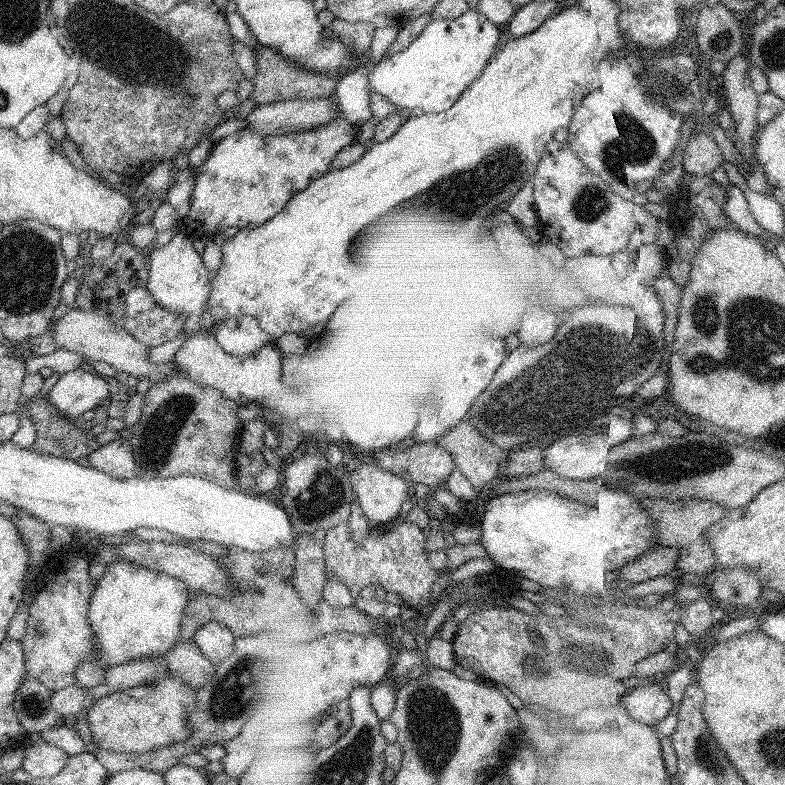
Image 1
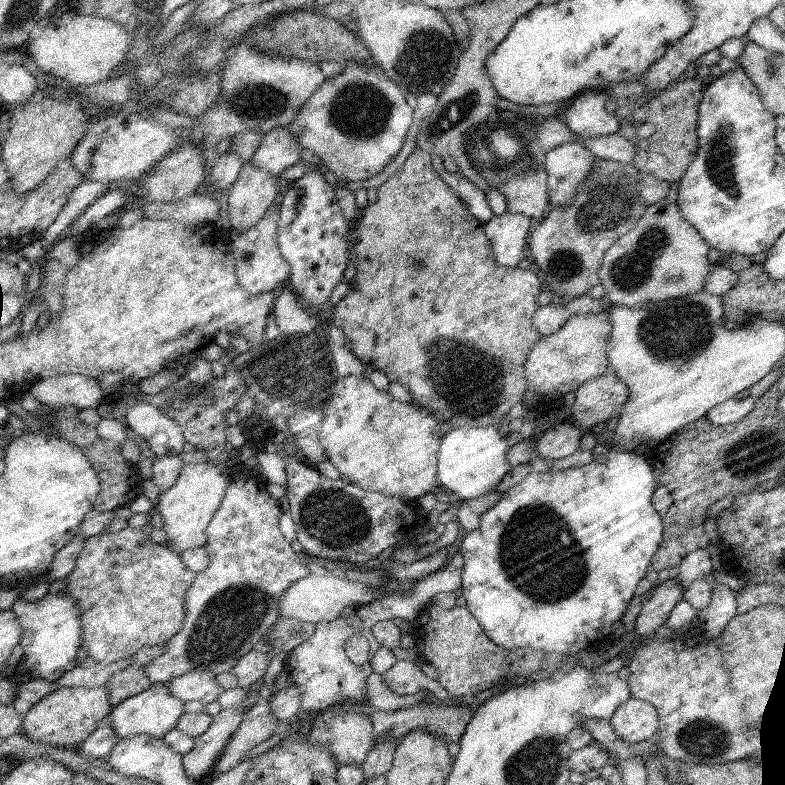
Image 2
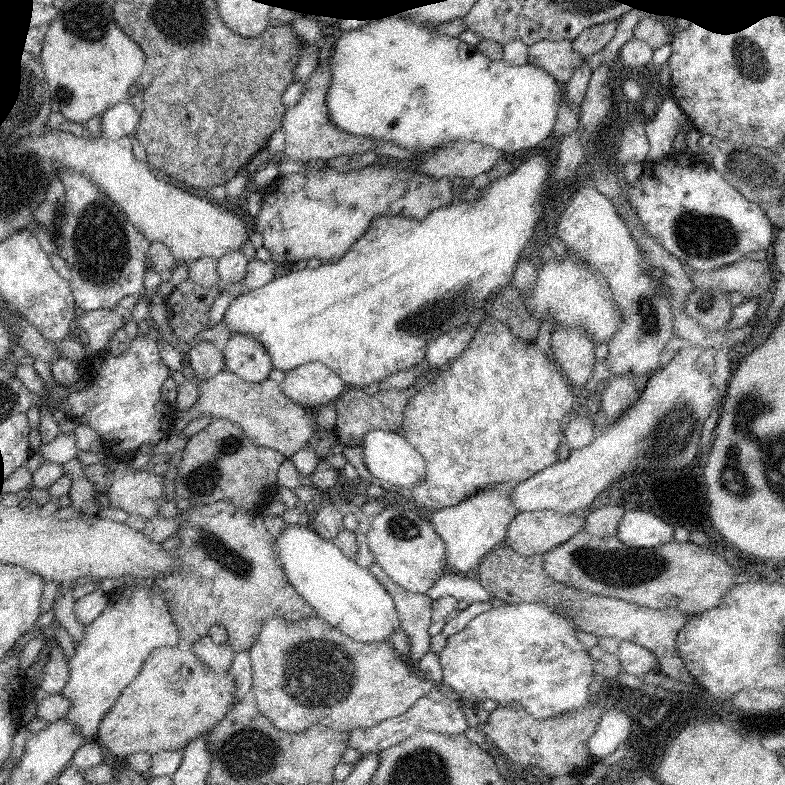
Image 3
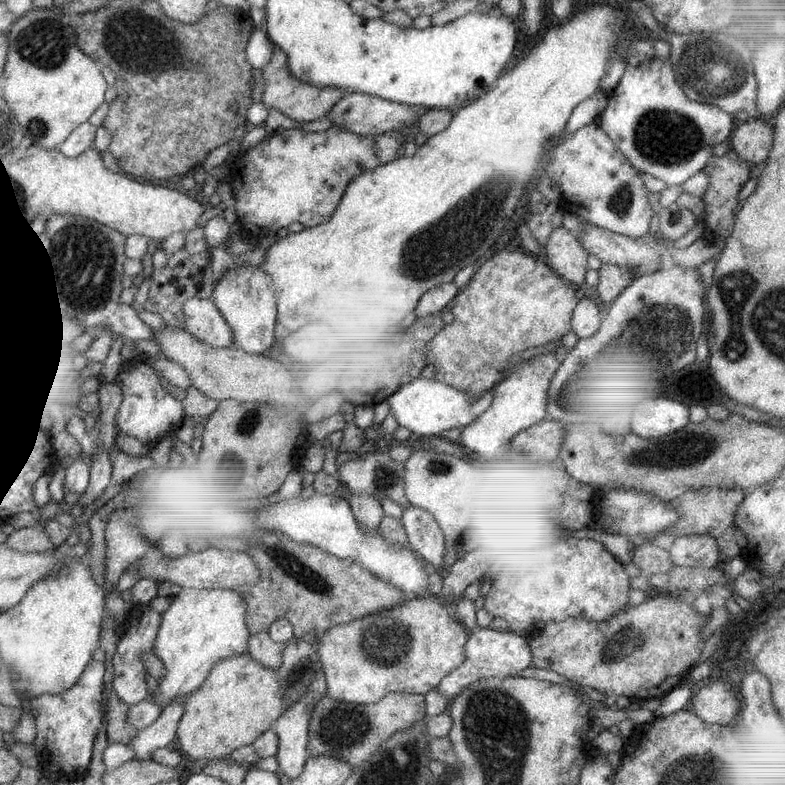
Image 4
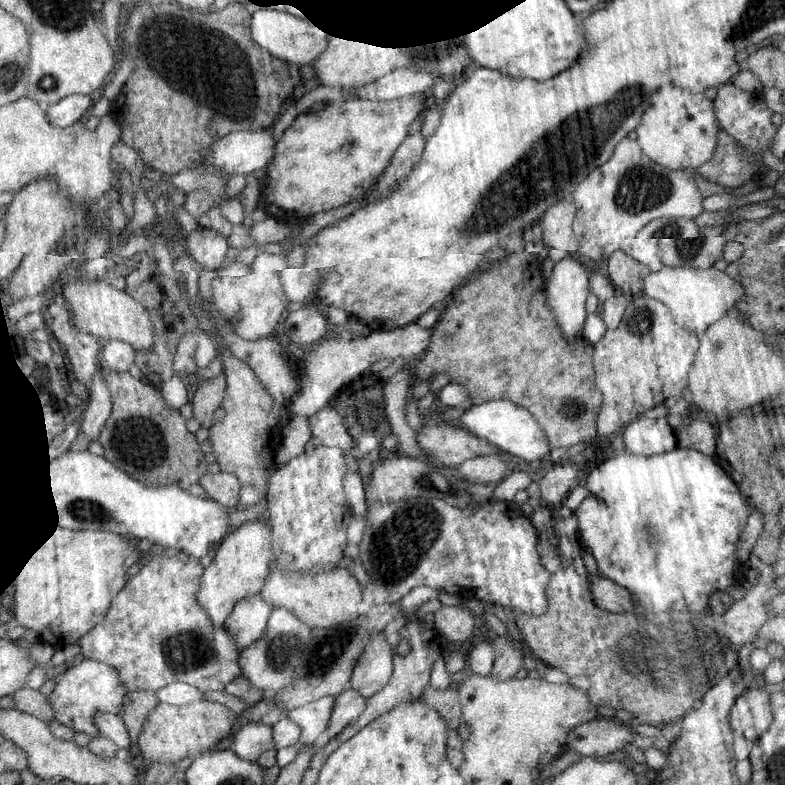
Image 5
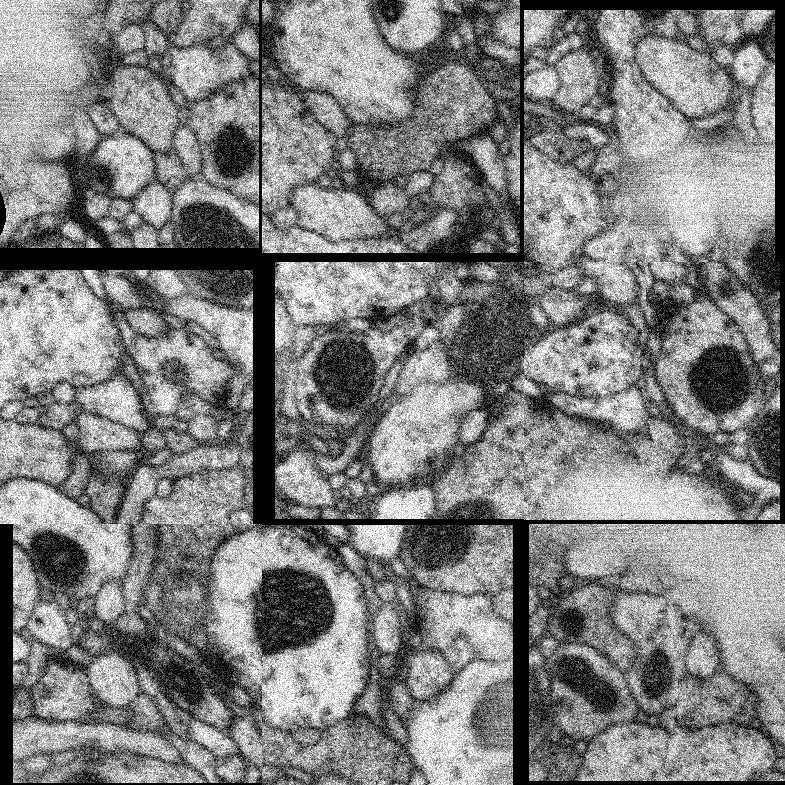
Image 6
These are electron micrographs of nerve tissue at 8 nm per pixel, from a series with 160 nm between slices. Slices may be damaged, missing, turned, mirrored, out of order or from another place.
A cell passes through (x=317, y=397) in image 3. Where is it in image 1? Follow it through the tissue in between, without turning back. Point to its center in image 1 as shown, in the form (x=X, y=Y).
(x=240, y=336)

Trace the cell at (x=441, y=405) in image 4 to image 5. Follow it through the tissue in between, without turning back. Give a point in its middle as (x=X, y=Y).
(x=514, y=431)

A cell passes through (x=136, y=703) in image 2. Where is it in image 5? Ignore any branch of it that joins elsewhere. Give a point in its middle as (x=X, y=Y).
(x=227, y=784)

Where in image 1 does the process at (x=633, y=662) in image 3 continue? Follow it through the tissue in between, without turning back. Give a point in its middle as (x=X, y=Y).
(x=660, y=562)

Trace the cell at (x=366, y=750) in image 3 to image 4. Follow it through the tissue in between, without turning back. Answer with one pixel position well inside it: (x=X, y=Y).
(x=488, y=654)

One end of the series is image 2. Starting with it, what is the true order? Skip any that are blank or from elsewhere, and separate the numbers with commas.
2, 6, 5, 1, 4, 3

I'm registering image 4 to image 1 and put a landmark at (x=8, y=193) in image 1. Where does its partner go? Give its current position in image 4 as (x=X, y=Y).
(x=60, y=204)

